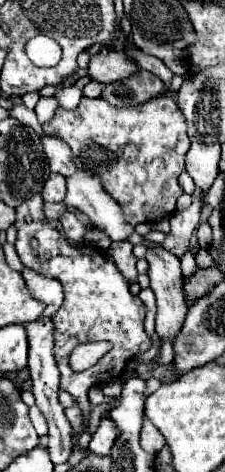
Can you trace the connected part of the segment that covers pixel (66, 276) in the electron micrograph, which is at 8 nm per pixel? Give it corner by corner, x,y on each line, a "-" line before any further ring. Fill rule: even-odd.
34,195
24,205
16,209
16,253
20,261
34,269
40,275
54,277
64,287
64,303
60,311
52,317
54,323
54,359
58,363
60,371
60,389
76,397
76,405
86,411
86,417
90,413
90,401
88,401
88,389
92,385
106,383
108,379
116,379
124,373
126,363
138,355
150,349
152,341
144,331
144,305
138,297
134,297
128,291
128,281
122,277
122,273
116,269
112,261
108,261
96,247
90,247
90,255
84,249
76,249
66,243
66,239
54,231
46,221
38,215
32,223
26,223
24,217
32,213
42,213
42,197
-
36,239
38,247
34,249
30,241
-
90,341
110,341
114,347
110,353
106,353
94,367
82,373
74,373
68,365
68,357
72,349
78,343
90,343

